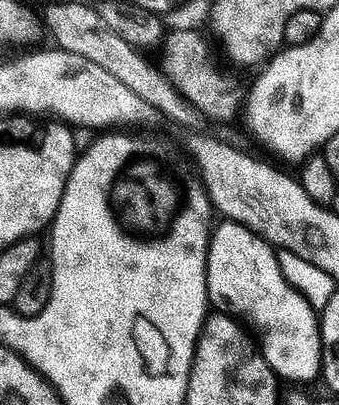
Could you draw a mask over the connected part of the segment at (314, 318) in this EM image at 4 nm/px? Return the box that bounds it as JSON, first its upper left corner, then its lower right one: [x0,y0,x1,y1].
[207,220,323,383]

